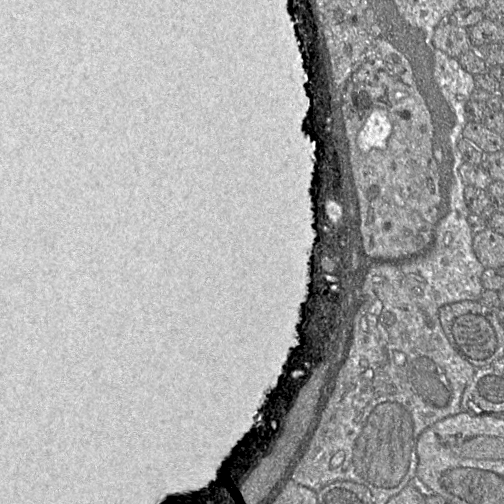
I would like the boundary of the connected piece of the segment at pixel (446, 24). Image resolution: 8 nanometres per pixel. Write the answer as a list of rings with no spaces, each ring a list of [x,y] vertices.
[[[447,20],[440,23],[434,30],[433,44],[437,49],[456,58],[472,48],[468,28]]]

